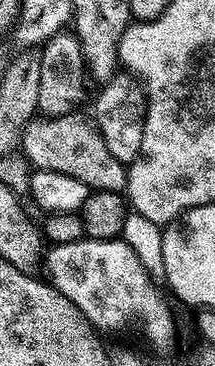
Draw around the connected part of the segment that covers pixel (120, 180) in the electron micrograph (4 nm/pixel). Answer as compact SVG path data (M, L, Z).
M79 113L32 121L23 135L21 151L32 168L76 178L91 191L119 193L127 183L128 168L106 149L95 123L90 118L82 119Z

